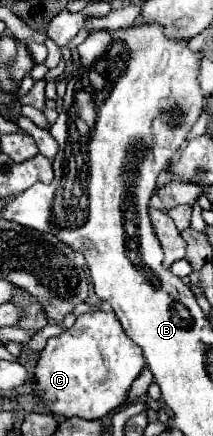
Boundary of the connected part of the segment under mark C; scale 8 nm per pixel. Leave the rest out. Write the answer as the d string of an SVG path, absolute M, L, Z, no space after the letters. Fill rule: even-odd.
M98 311L98 313L86 313L80 315L74 323L74 327L64 329L62 335L52 337L44 351L40 353L40 359L36 363L34 377L30 379L34 397L44 405L46 411L52 415L60 415L64 419L80 417L80 419L100 419L114 409L118 409L122 403L126 403L128 391L132 381L140 375L144 367L144 355L138 345L134 345L132 339L124 333L120 321L112 311Z

